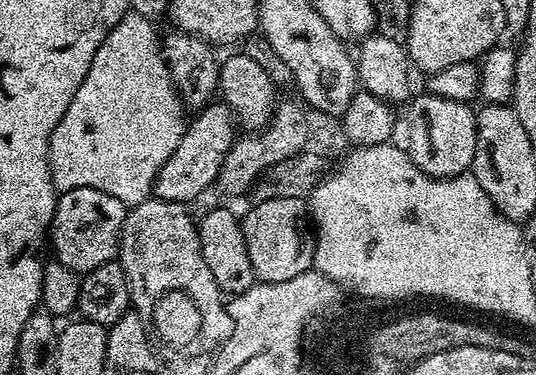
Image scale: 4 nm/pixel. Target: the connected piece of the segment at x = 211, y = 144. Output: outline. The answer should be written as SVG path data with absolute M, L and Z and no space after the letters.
M213 102L208 107L199 109L197 116L200 117L193 124L191 121L185 127L178 150L174 150L172 157L157 174L154 185L155 199L187 205L188 200L198 199L211 184L213 187L219 181L222 162L226 162L226 154L238 136L237 125L228 105L223 102Z

